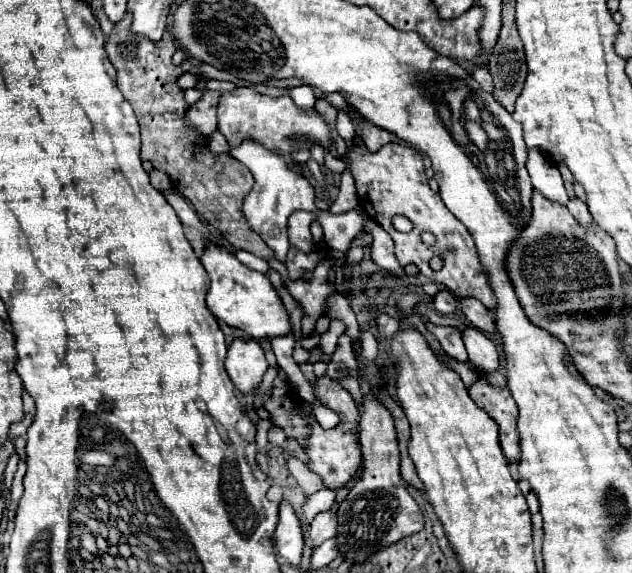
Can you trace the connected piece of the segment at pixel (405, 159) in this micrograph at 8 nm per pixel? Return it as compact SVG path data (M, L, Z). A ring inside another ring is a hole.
M365 145L353 147L349 161L345 161L353 173L355 185L357 185L357 195L361 209L377 221L391 237L395 243L395 257L397 261L405 267L413 263L427 279L443 285L447 291L453 291L453 295L461 297L475 297L479 299L487 309L493 311L497 307L497 299L493 295L493 289L489 287L489 277L485 275L485 269L479 263L479 255L473 243L473 237L465 229L463 223L453 219L451 211L445 207L441 197L431 191L423 167L423 157L417 149L409 145L383 145L377 153L369 153ZM393 215L405 215L413 221L413 231L411 233L399 233L391 225ZM429 231L435 235L437 243L435 245L425 245L421 243L421 233ZM433 255L443 255L443 267L439 271L433 271L429 267L429 259Z

